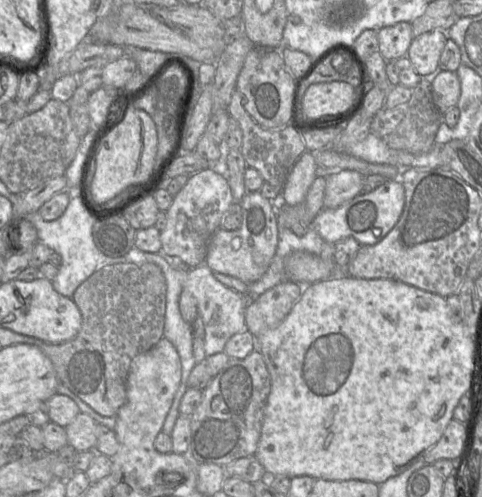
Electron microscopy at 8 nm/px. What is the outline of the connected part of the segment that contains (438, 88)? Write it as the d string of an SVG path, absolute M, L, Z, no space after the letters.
M438 70L430 78L430 82L434 103L443 115L457 106L461 86L456 72Z

